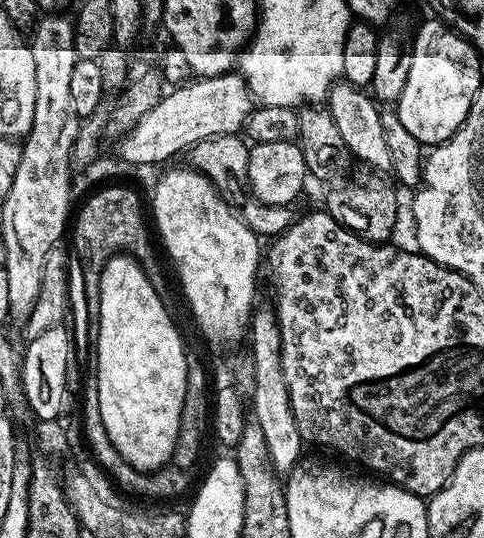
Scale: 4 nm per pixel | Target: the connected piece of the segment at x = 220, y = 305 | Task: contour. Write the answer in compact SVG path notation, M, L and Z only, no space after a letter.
M190 165L175 167L160 177L159 184L155 187L155 196L151 199L151 211L155 214L155 227L163 238L163 247L167 250L168 257L175 262L183 295L191 306L191 315L195 318L200 333L215 347L235 343L242 335L244 338L252 310L256 306L255 278L259 275L260 236L252 233L249 225L241 221L235 208L221 198L219 190Z

